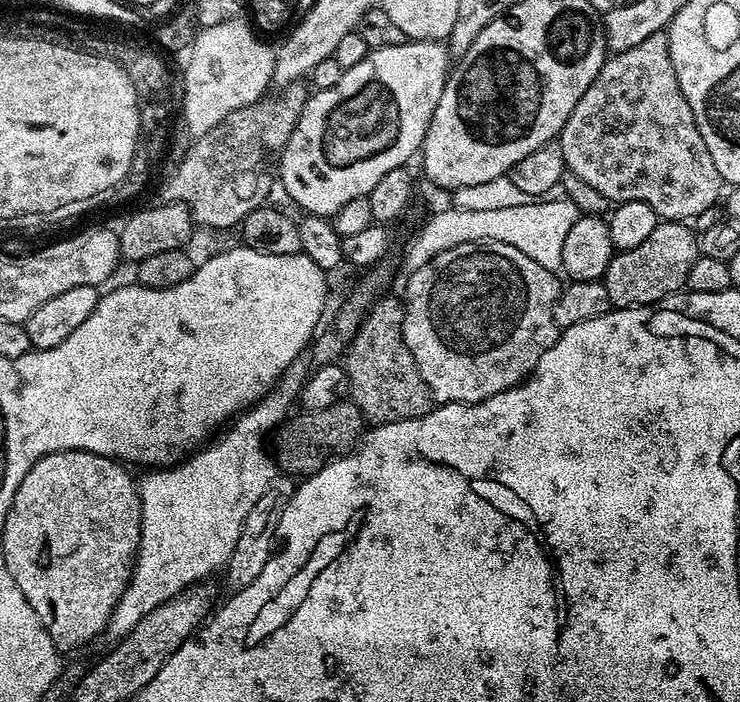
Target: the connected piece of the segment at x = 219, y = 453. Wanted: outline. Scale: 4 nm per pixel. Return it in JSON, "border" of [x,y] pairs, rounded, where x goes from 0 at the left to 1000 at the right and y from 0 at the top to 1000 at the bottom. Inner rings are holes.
{"border":[[[407,504],[403,510],[397,510],[397,516],[392,516],[392,521],[364,553],[362,560],[351,566],[342,580],[320,591],[296,617],[299,621],[293,627],[282,625],[247,655],[231,664],[216,664],[209,670],[196,671],[200,674],[192,681],[188,679],[186,694],[192,721],[189,781],[184,786],[184,801],[178,805],[178,822],[173,826],[165,852],[157,859],[157,868],[146,882],[145,905],[157,906],[155,909],[172,906],[181,897],[181,892],[186,892],[186,886],[192,886],[192,880],[197,880],[197,875],[232,855],[242,843],[250,843],[259,832],[280,828],[285,822],[281,821],[285,815],[296,816],[304,808],[323,762],[327,761],[327,749],[334,732],[343,725],[349,712],[366,698],[368,689],[376,679],[369,645],[364,640],[362,644],[357,640],[357,625],[362,620],[366,623],[384,600],[391,597],[396,585],[395,575],[397,581],[404,571],[411,546],[416,543],[419,534],[416,519],[419,520],[419,513],[415,506]]]}

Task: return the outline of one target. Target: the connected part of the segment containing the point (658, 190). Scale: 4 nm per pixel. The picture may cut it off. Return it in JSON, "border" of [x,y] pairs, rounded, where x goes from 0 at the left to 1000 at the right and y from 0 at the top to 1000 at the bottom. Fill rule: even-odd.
{"border":[[[901,44],[878,48],[878,54],[862,60],[862,66],[851,66],[851,71],[834,74],[818,84],[814,100],[808,100],[803,117],[797,117],[792,134],[786,134],[786,140],[781,140],[781,151],[776,151],[770,168],[765,168],[765,179],[759,179],[754,204],[759,208],[764,241],[780,249],[786,259],[803,266],[823,288],[832,291],[873,288],[873,293],[878,293],[878,299],[884,299],[888,309],[897,316],[935,316],[941,306],[969,292],[968,283],[973,279],[976,258],[970,241],[965,238],[965,225],[959,225],[959,214],[954,214],[954,202],[949,198],[949,191],[941,178],[938,157],[932,157],[932,145],[927,145],[927,140],[916,123],[916,105],[911,105],[911,91],[905,88],[905,63]]]}

